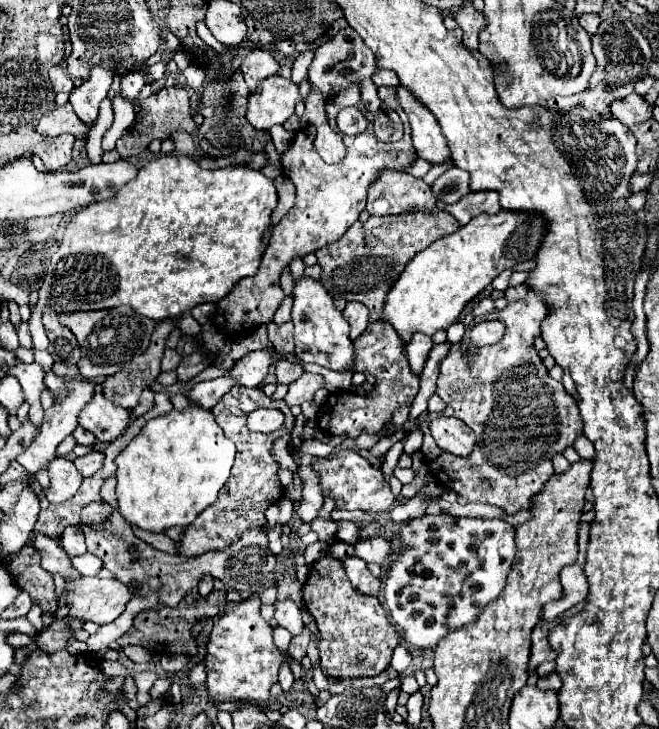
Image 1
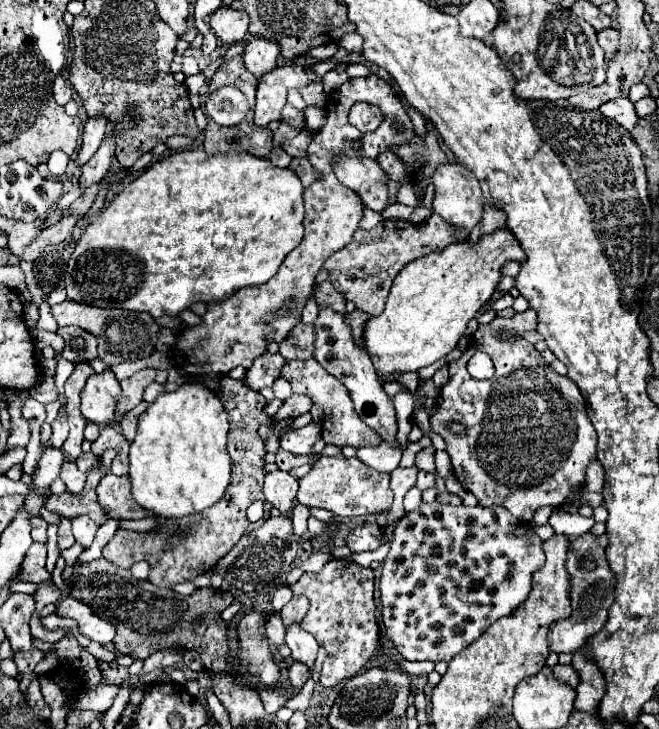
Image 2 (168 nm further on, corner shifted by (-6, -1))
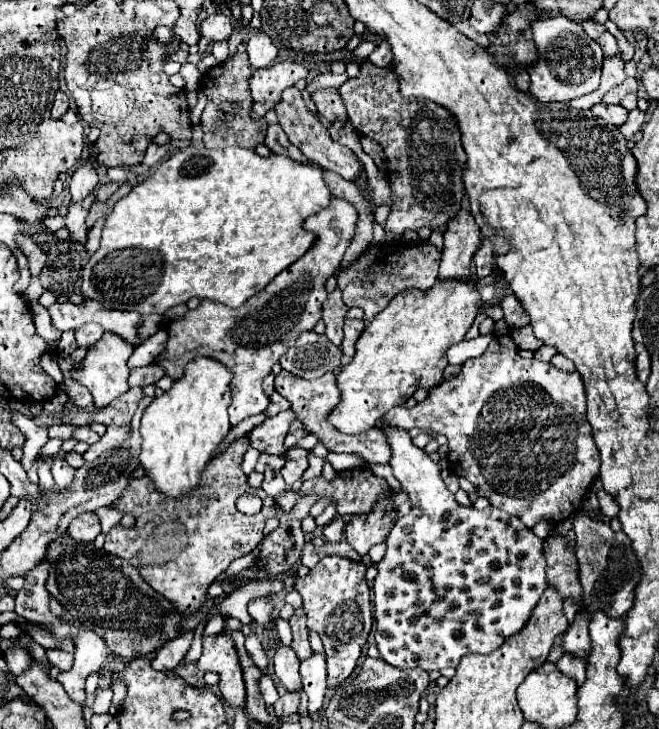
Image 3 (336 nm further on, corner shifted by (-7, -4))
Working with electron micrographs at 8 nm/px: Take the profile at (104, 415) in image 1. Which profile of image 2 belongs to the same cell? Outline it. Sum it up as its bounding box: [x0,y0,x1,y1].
[82,370,120,426]

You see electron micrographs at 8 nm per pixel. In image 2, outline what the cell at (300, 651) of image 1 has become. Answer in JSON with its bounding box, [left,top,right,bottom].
[290,660,310,692]

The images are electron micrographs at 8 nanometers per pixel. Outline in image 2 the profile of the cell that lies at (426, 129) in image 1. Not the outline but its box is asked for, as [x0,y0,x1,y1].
[432,160,482,242]

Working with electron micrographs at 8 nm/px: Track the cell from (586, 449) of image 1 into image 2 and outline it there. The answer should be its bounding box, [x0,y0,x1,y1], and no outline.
[584,460,604,492]

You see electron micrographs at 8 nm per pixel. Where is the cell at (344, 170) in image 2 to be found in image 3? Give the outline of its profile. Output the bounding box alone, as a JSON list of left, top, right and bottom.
[275,87,363,181]

